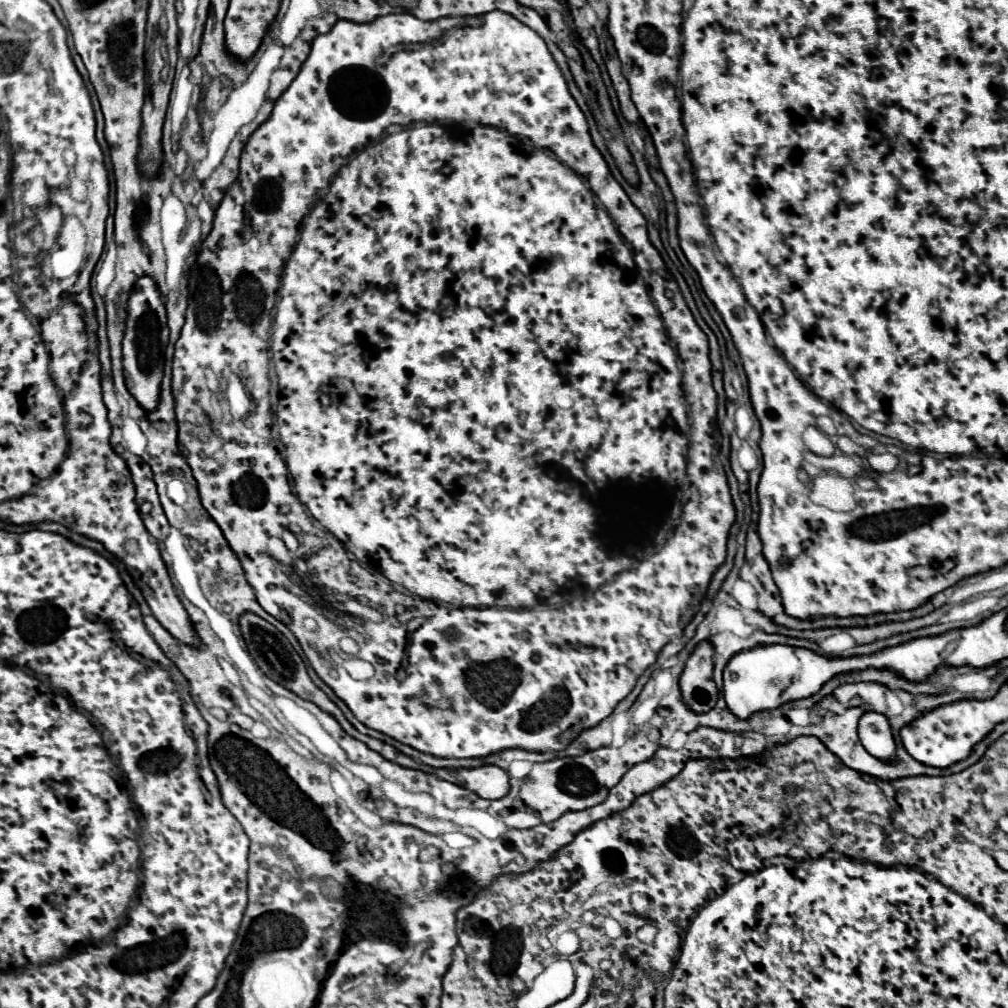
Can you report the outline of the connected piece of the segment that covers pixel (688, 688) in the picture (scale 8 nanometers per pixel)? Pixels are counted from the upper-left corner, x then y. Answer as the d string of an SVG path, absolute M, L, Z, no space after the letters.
M709 641L697 643L681 673L679 685L683 701L695 711L705 713L717 703L717 687L713 681L713 647Z

